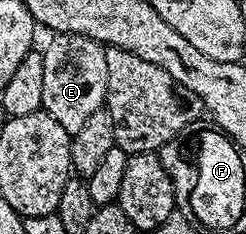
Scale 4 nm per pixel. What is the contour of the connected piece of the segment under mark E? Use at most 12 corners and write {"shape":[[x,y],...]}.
{"shape":[[49,38],[42,109],[73,135],[106,104],[106,46]]}

